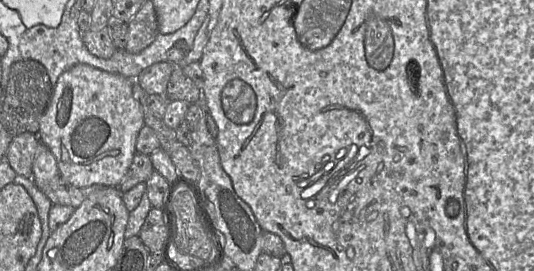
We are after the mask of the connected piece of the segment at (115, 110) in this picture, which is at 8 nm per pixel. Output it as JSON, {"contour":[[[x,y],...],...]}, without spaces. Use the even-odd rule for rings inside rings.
{"contour":[[[86,64],[75,65],[59,76],[50,103],[41,117],[37,135],[54,155],[59,175],[67,183],[75,187],[118,187],[125,178],[137,153],[138,134],[145,125],[141,104],[133,95],[134,81]]]}

